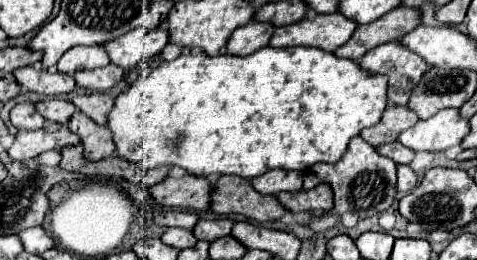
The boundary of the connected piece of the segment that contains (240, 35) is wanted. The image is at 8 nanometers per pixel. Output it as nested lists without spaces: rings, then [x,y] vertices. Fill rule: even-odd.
[[[249,21],[247,25],[233,31],[233,35],[227,43],[227,53],[231,53],[231,55],[249,55],[249,53],[269,45],[273,29],[275,27],[271,23]]]

